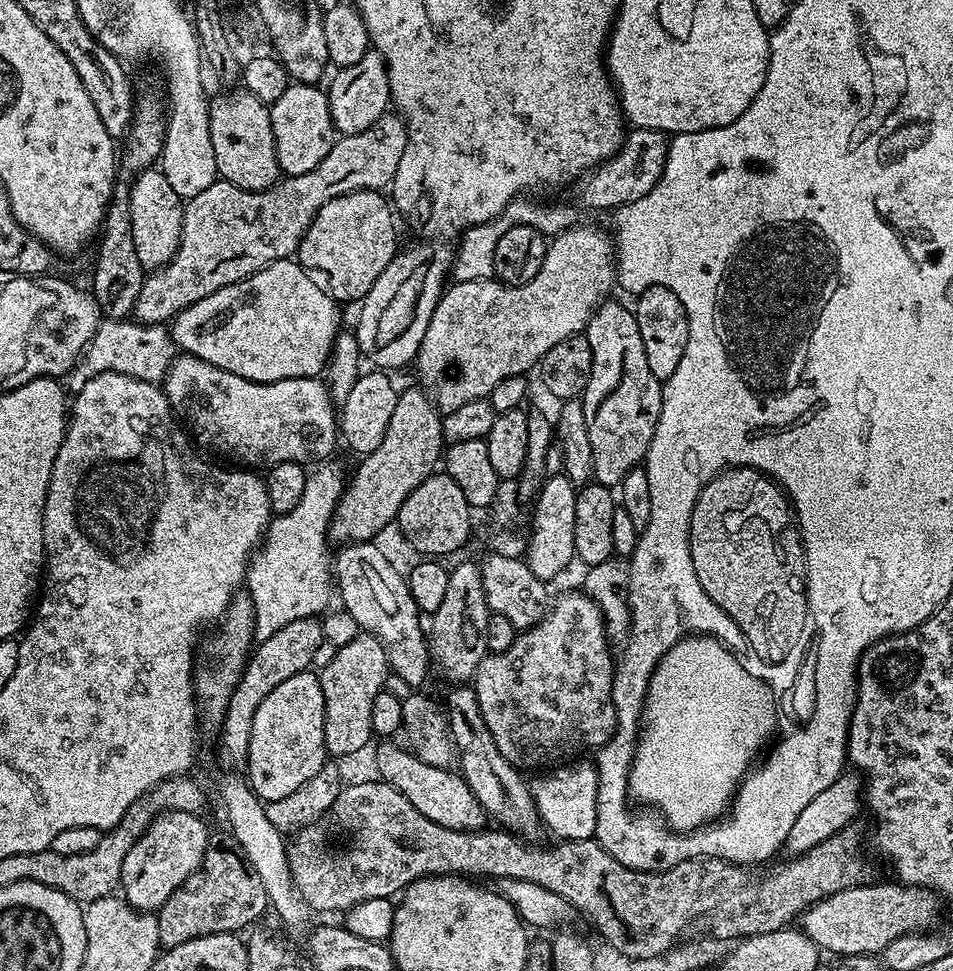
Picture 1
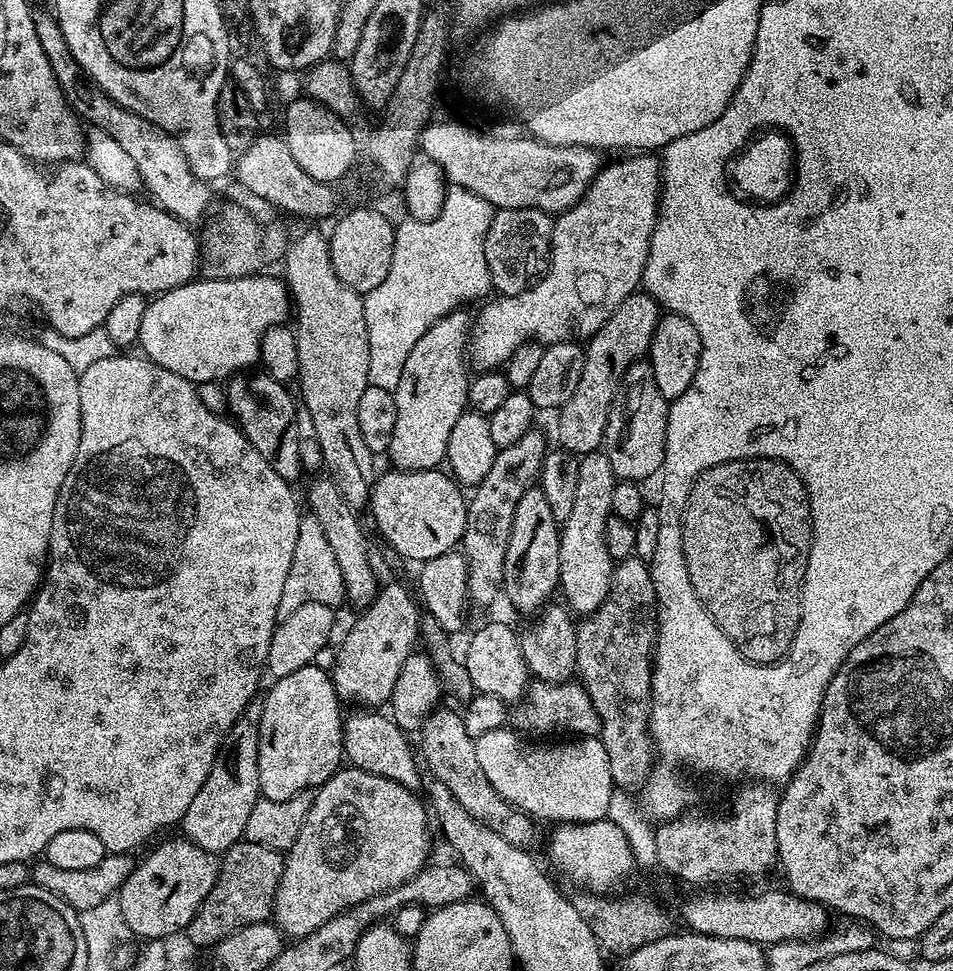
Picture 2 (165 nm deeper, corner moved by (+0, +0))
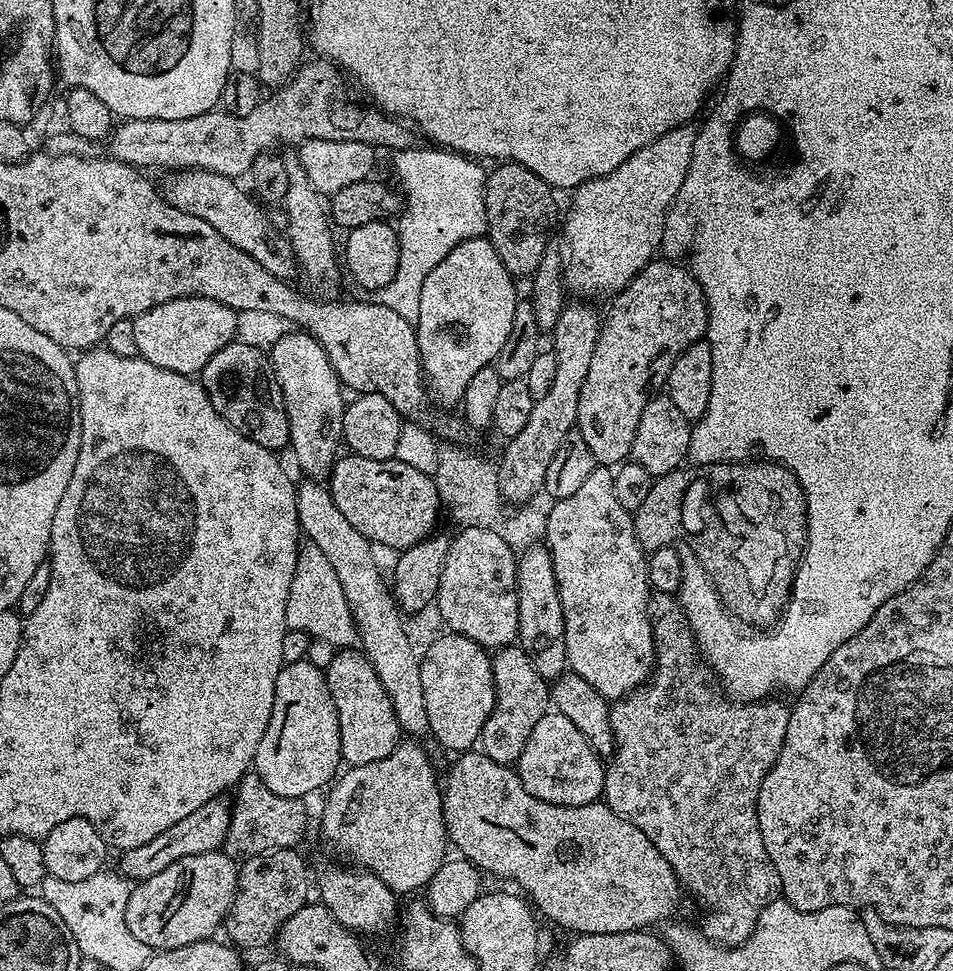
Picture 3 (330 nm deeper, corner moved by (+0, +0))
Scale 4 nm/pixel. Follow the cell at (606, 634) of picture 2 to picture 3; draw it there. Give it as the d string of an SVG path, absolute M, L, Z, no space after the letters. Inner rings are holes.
M668 594L657 600L652 616L656 663L651 677L647 684L609 707L616 751L610 757L612 765L604 769L602 800L654 842L681 885L704 903L708 913L698 921L704 936L725 948L737 948L750 938L760 911L781 895L778 870L774 870L762 842L756 799L762 778L766 778L782 750L790 708L776 700L780 698L741 702L725 695L714 683L679 603Z

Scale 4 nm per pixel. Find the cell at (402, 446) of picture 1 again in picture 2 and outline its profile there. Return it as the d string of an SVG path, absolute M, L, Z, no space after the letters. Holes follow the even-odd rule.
M464 310L452 311L448 316L444 316L440 321L434 322L434 326L423 334L422 338L415 343L413 350L409 357L406 358L406 364L402 369L401 381L395 390L396 405L398 406L398 422L394 422L394 438L390 438L390 446L388 447L387 455L392 456L391 467L396 470L403 470L405 472L417 472L423 468L439 469L445 463L448 455L448 443L450 442L450 430L454 430L454 422L458 422L458 418L468 408L468 385L470 383L470 360L466 353L470 348L470 337L474 332L473 317L468 317Z

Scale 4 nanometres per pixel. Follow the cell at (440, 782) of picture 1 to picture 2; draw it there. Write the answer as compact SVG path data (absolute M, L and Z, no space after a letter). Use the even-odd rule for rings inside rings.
M356 710L353 711L356 712L353 714L351 717L350 715L345 719L344 722L344 756L346 757L347 763L351 765L351 767L354 768L361 768L362 770L366 770L370 774L378 774L382 778L390 778L394 782L398 782L402 786L406 786L407 788L411 788L413 790L419 789L419 784L420 784L420 772L418 769L416 769L416 758L418 762L418 756L417 753L415 752L412 753L412 748L410 745L408 745L408 740L409 737L406 735L405 731L403 728L400 728L396 725L395 720L392 719L391 715L385 714L383 716L383 711L380 710Z

